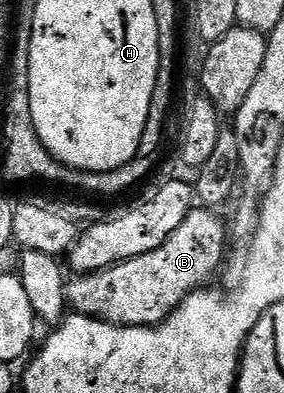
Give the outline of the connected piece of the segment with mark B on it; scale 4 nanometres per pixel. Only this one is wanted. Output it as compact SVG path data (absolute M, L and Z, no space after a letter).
M195 208L153 252L109 266L99 274L74 276L65 283L65 301L71 311L99 318L112 326L156 326L193 290L203 289L218 270L226 250L226 230L210 208Z

